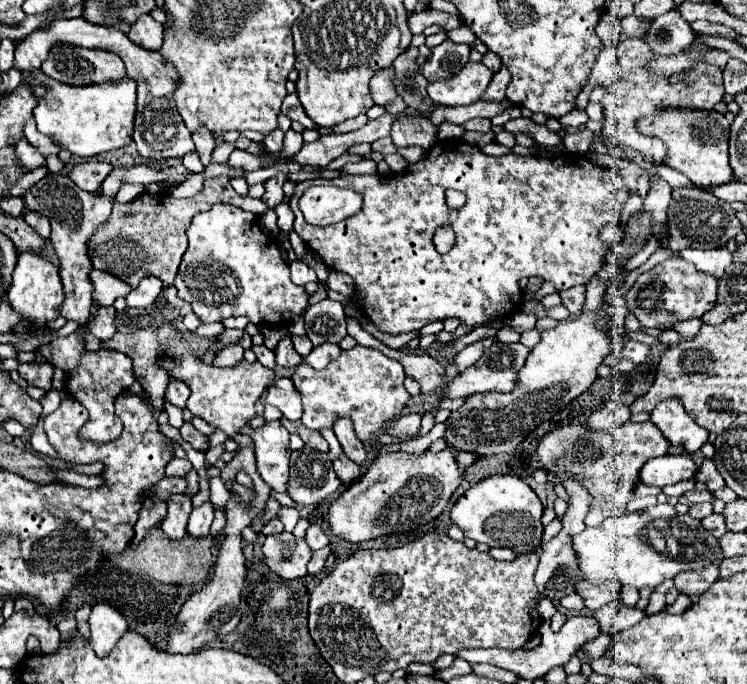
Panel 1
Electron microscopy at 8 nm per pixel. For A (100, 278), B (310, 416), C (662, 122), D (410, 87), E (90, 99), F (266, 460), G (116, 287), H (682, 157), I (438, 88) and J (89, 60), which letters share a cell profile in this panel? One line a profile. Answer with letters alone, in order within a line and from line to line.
A G
B
C H
D
E
F
I
J

